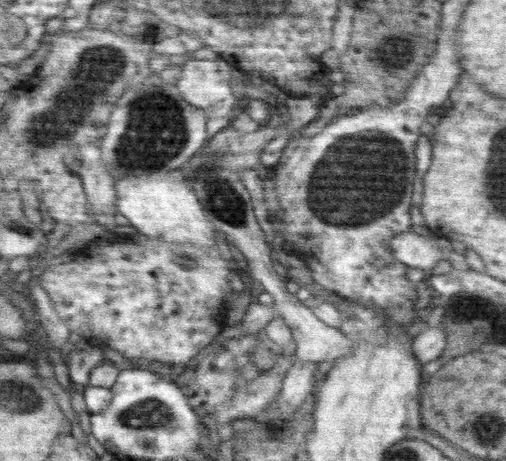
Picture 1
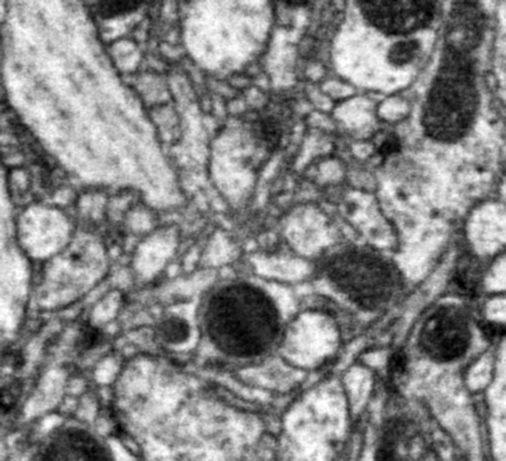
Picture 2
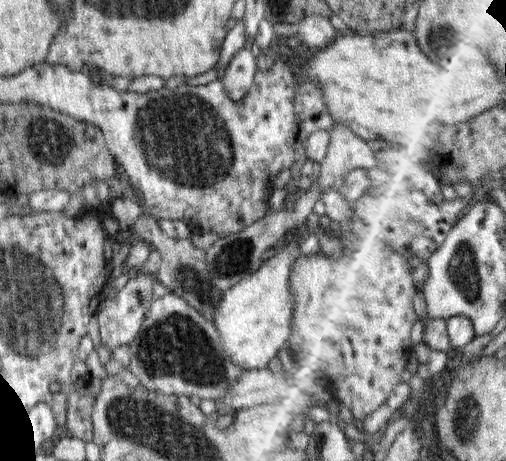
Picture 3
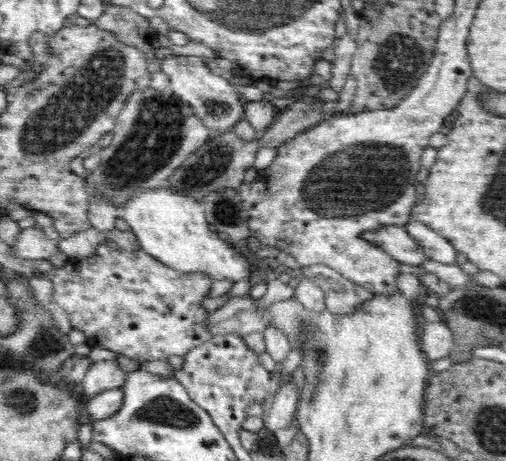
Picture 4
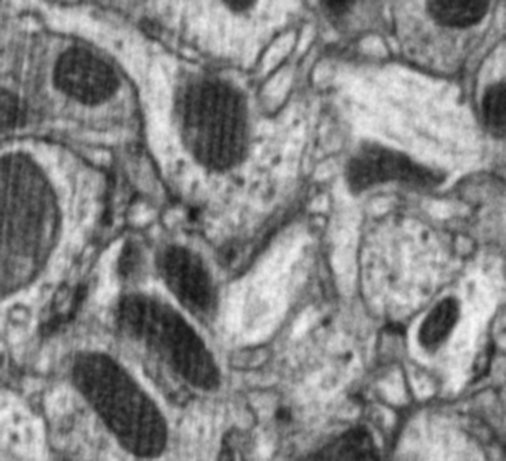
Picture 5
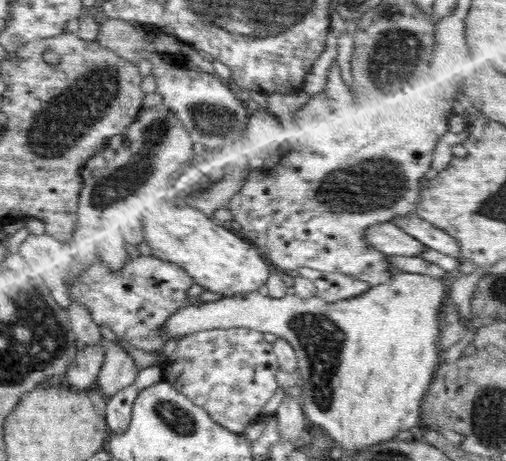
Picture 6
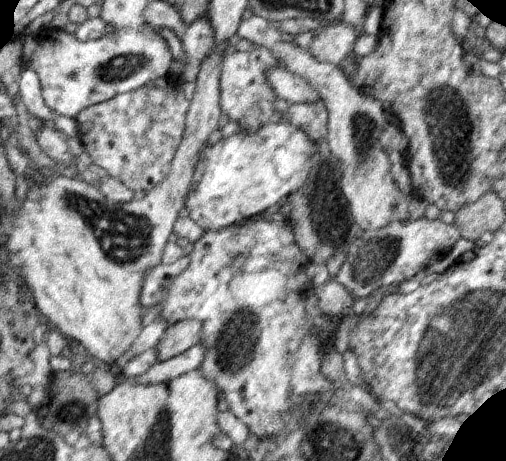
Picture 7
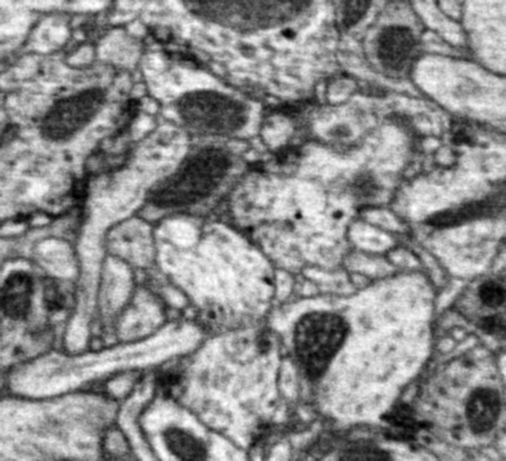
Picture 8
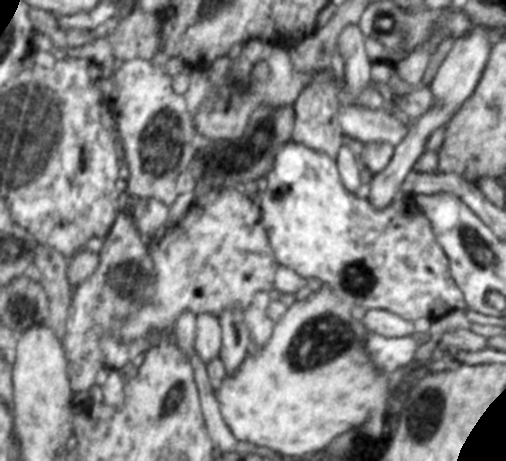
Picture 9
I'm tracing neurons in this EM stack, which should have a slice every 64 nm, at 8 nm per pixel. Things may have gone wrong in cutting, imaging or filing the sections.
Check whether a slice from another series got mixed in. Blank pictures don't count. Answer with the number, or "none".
2

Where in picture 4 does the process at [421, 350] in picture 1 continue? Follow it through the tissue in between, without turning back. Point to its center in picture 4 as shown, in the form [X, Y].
[436, 339]

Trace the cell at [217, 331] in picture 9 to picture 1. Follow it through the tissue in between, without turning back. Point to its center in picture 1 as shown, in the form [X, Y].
[416, 251]

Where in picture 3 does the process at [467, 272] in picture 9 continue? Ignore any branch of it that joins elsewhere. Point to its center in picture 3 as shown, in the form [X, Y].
[475, 273]

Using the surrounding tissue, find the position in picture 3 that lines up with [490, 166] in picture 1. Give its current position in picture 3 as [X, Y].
[141, 14]

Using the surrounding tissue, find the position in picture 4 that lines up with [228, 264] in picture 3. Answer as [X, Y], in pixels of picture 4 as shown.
[221, 203]

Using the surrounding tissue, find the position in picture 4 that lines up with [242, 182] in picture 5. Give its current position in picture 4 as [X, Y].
[292, 212]

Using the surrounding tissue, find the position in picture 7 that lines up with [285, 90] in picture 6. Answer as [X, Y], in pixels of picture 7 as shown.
[361, 336]

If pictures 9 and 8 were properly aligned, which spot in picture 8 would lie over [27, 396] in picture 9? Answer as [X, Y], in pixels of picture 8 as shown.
[472, 78]

